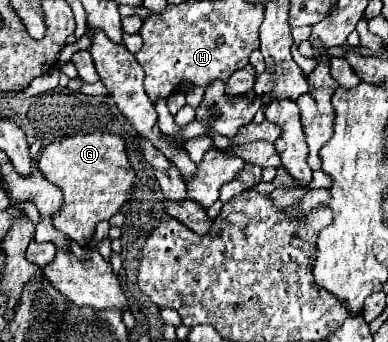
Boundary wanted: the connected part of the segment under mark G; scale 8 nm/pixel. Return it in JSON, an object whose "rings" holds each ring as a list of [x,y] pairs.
{"rings":[[[107,132],[77,134],[49,144],[39,158],[39,170],[49,182],[63,190],[63,208],[53,216],[53,226],[81,246],[89,244],[101,220],[109,220],[121,210],[133,196],[135,182],[139,180],[129,164],[125,138]]]}

